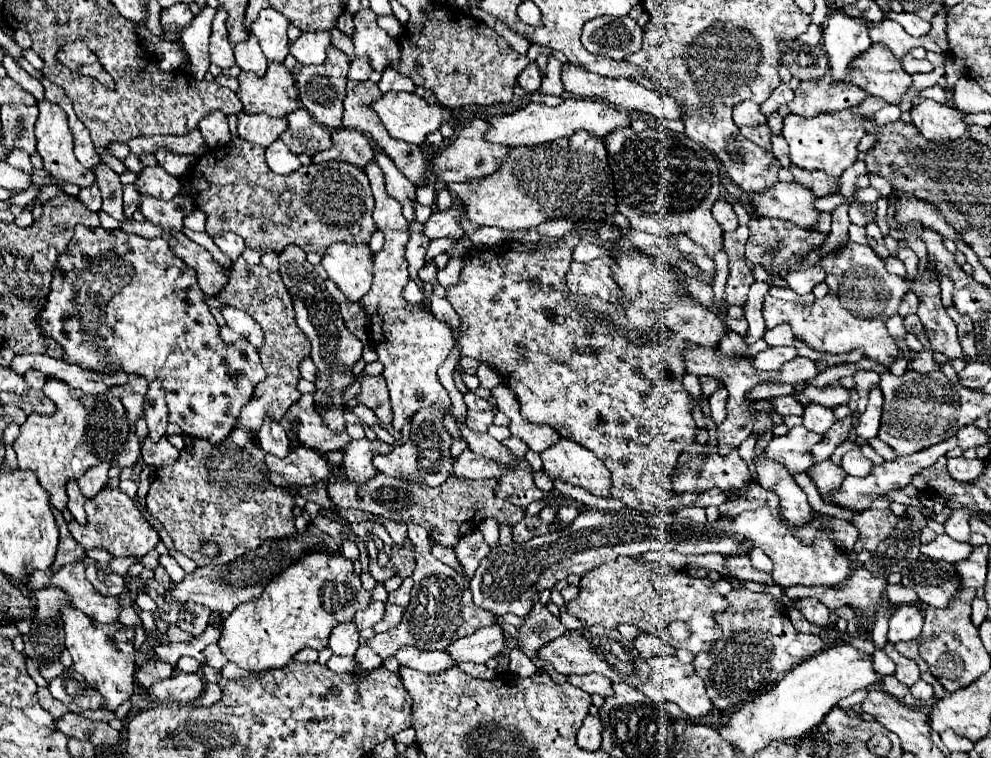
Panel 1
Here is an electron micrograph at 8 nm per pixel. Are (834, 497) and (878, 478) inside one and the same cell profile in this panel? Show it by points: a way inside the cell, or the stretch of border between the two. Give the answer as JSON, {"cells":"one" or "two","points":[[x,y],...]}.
{"cells":"one","points":[[841,497],[852,492],[882,489]]}

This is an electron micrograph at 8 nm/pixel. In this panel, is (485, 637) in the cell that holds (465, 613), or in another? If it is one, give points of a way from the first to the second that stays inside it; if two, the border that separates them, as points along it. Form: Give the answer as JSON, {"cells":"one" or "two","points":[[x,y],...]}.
{"cells":"two","points":[[445,651],[454,640],[470,636],[470,634],[477,632],[480,628],[491,626],[499,621]]}

